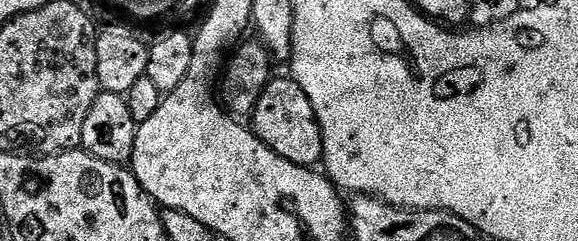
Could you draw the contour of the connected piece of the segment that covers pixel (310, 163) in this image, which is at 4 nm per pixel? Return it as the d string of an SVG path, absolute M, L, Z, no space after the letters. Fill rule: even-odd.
M291 78L276 79L268 84L250 118L250 127L256 138L262 140L275 155L298 167L312 169L323 160L324 138L314 117L310 97L306 97Z

